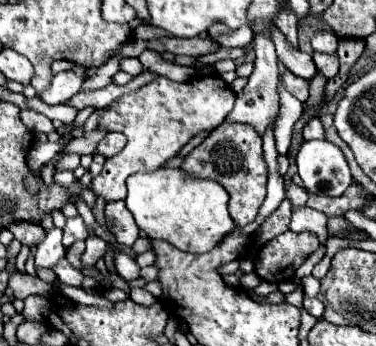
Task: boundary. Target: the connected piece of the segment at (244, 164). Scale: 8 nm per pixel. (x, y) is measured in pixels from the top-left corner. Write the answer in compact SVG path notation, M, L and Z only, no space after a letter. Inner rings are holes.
M224 122L210 132L210 136L196 146L180 166L186 174L216 180L230 194L230 216L236 226L246 226L256 220L258 210L266 198L266 162L262 156L262 138L248 124Z

